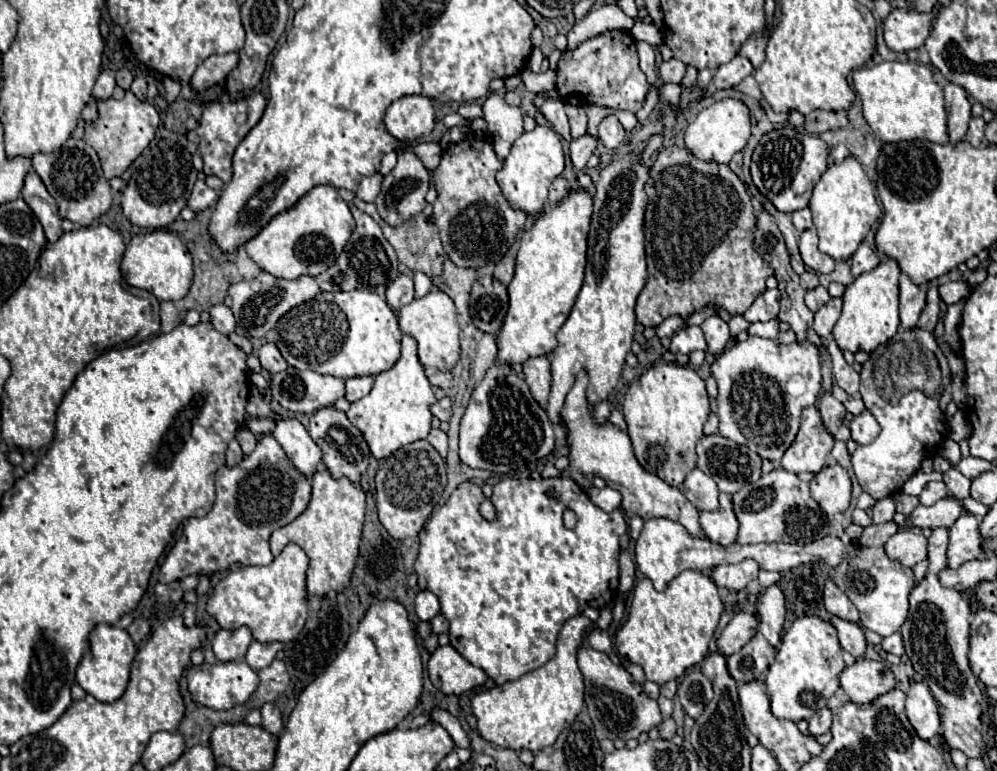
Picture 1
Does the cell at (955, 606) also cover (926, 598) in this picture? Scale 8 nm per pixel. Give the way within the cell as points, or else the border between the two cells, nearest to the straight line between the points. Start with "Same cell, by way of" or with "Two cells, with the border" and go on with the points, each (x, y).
Same cell, by way of (950, 605)

